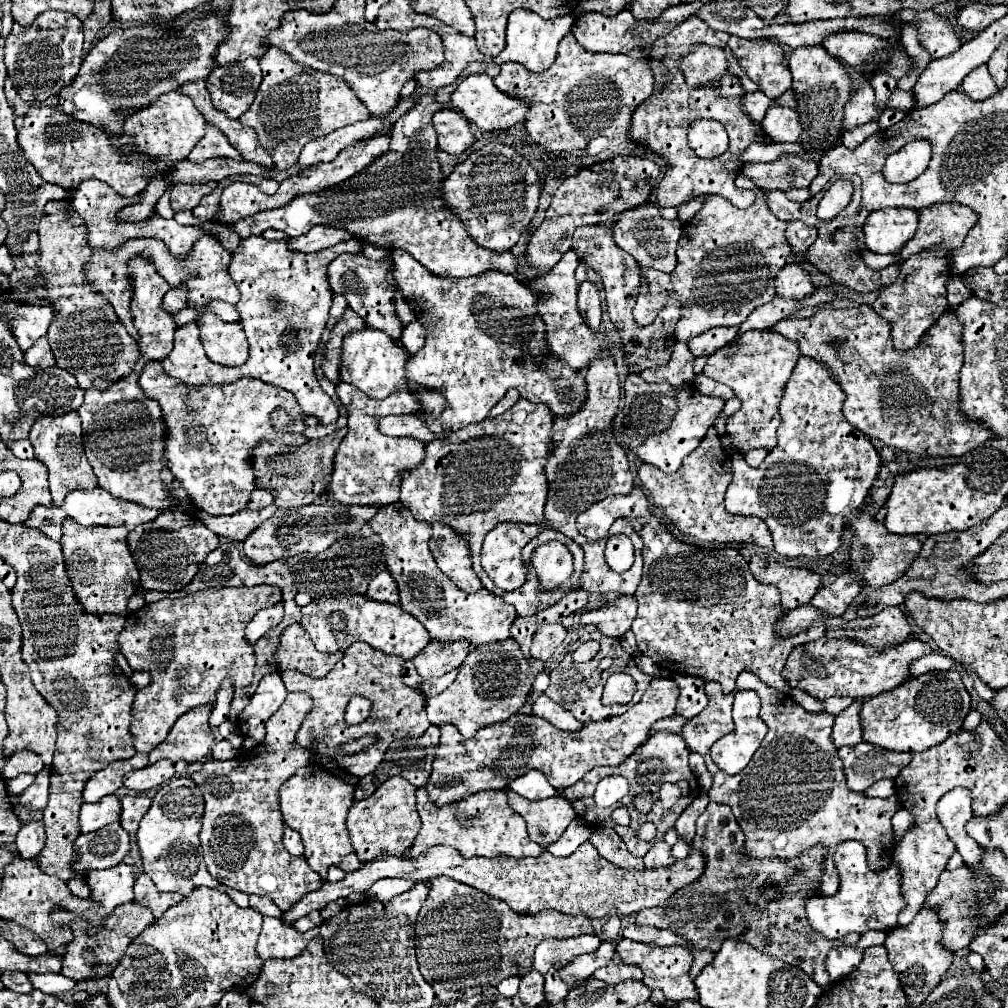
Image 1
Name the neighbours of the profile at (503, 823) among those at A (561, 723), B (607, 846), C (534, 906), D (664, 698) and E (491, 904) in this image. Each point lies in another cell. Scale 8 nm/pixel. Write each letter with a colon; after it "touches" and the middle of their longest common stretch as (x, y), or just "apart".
A: apart
B: apart
C: touches (473, 856)
D: touches (458, 799)
E: apart

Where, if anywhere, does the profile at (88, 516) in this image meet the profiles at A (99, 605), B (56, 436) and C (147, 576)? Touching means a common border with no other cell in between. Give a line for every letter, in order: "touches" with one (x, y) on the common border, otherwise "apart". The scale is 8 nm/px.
A: touches (95, 525)
B: touches (77, 489)
C: touches (145, 523)

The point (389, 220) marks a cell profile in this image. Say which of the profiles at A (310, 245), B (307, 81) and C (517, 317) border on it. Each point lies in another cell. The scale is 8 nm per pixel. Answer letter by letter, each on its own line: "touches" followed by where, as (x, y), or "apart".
A: touches (323, 225)
B: apart
C: touches (456, 277)

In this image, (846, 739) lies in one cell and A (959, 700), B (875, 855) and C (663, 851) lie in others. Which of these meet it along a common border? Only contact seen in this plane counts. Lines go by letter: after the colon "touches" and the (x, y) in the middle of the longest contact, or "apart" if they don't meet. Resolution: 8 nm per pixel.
A: touches (860, 720)
B: touches (831, 734)
C: apart

